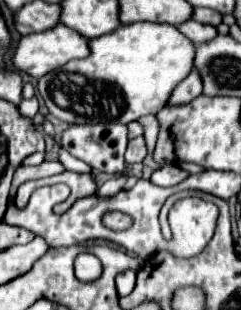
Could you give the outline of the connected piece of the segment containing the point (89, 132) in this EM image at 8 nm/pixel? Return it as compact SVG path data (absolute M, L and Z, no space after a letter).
M94 123L70 125L60 139L62 149L88 163L92 169L116 175L124 173L124 151L128 145L126 125Z

